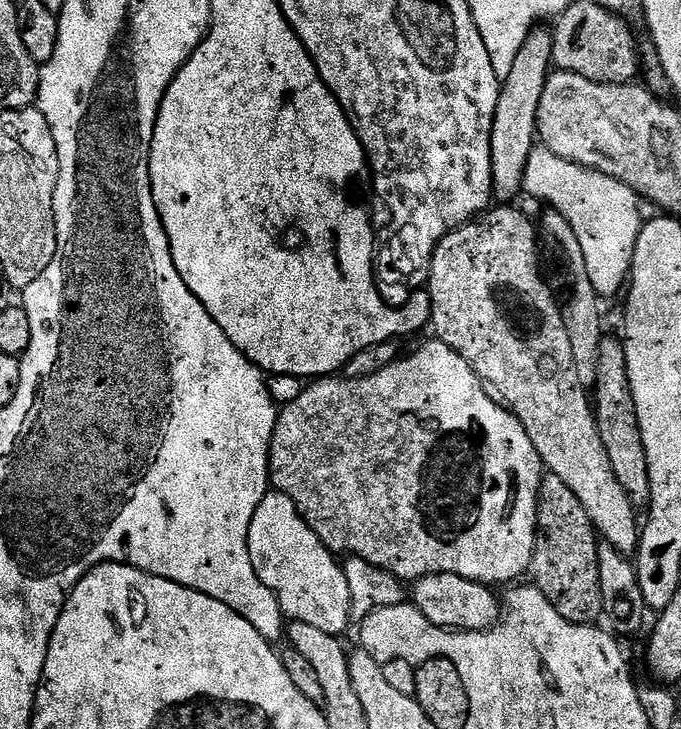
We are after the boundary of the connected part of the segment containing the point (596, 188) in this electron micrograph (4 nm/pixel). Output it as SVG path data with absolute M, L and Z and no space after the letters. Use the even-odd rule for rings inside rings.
M534 150L528 155L526 170L524 171L523 191L545 200L545 205L551 206L570 222L578 242L581 243L581 254L583 256L582 266L588 271L587 283L592 285L593 291L600 298L616 296L620 291L625 291L632 275L634 266L635 251L638 249L638 240L647 230L655 227L658 217L656 205L645 200L631 188L606 174L596 172L592 168L584 168L574 162L566 162L558 158L558 154L547 150Z

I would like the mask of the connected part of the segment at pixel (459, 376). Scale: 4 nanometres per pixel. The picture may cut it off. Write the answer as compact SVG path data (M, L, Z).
M421 343L413 356L408 356L405 360L396 360L393 364L389 364L387 363L385 366L380 367L374 376L367 379L368 396L296 396L285 408L283 405L279 409L276 429L272 435L272 455L270 457L270 480L274 485L275 491L277 488L278 491L285 492L292 499L293 506L300 511L297 513L316 531L318 538L322 538L322 542L333 554L345 552L345 557L364 559L366 562L372 563L374 567L380 567L382 570L388 571L400 581L412 582L421 580L424 576L456 574L479 584L497 586L496 584L508 584L511 580L518 579L524 571L529 571L532 568L532 558L536 554L536 534L538 531L538 507L540 505L542 465L538 450L534 450L534 442L530 442L530 434L526 434L526 430L521 424L508 424L508 416L512 413L510 406L504 400L498 402L496 397L486 387L484 381L480 379L477 372L450 346L445 346L444 348L428 348L425 343Z

